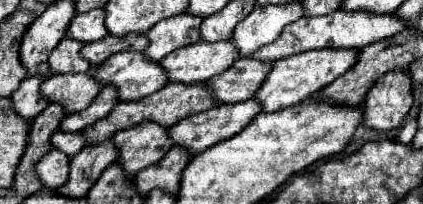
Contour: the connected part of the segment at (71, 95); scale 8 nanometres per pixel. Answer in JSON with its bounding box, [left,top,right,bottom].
[41,74,101,114]

